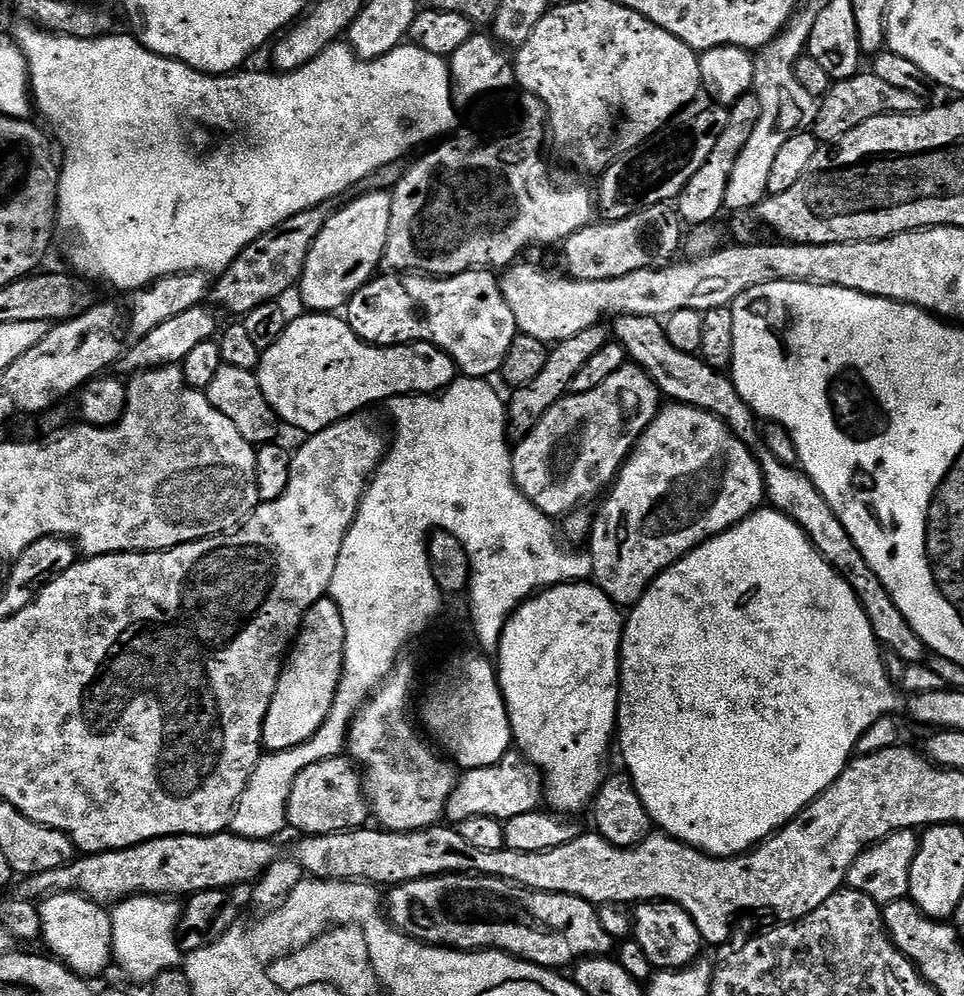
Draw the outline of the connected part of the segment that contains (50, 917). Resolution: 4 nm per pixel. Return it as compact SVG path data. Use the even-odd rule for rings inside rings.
M58 892L44 897L38 904L42 918L42 944L60 963L77 976L93 978L114 960L112 951L112 917L103 904L96 904L79 892Z

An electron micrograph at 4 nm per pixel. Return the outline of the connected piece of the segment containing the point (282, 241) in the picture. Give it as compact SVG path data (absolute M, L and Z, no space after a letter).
M331 203L307 208L286 218L286 222L274 230L262 233L250 246L246 246L246 250L238 254L238 258L227 270L219 273L217 280L220 281L217 284L215 281L210 288L211 303L221 304L226 311L236 315L233 317L243 318L258 306L279 301L283 292L288 292L291 288L293 291L299 285L310 246L314 246L314 238L318 238L322 226L326 226L333 211Z

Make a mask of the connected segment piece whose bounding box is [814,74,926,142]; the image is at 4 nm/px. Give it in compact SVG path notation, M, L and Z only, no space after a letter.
M857 74L851 76L849 80L835 81L832 89L819 101L814 125L814 135L817 141L841 140L847 132L854 130L854 126L862 126L862 122L875 116L903 116L919 112L925 107L925 97L889 86L887 82L882 82L882 78L874 74L864 75Z

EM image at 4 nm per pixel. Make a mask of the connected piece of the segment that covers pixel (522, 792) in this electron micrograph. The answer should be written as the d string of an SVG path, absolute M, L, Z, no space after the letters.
M510 750L494 766L469 768L457 779L456 788L448 799L446 816L456 826L466 818L475 816L494 818L503 822L518 814L535 812L541 804L541 773L519 751Z

